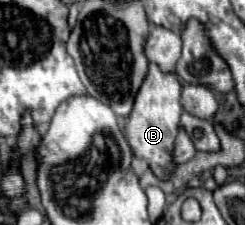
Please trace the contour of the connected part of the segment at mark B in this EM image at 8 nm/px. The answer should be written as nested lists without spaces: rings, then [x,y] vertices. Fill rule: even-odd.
[[[150,63],[148,75],[136,95],[134,109],[126,121],[126,139],[134,151],[134,155],[144,159],[158,179],[168,179],[174,173],[172,151],[174,139],[178,133],[182,105],[180,105],[180,81],[174,73],[162,73],[158,65]]]

